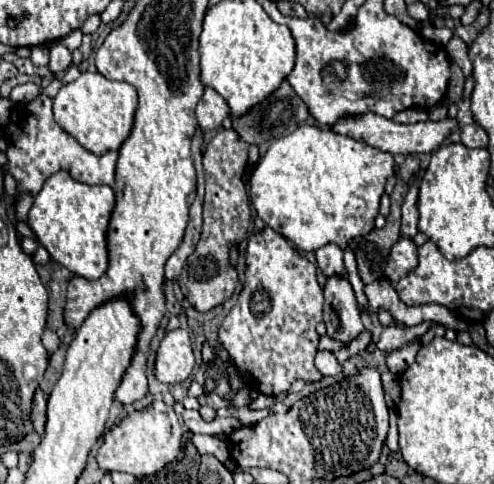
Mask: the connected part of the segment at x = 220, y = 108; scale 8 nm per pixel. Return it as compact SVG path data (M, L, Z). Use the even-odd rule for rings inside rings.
M206 87L198 107L196 107L196 117L198 117L198 125L202 131L212 131L212 129L220 129L222 121L228 117L230 109L226 105L226 101L210 87Z

